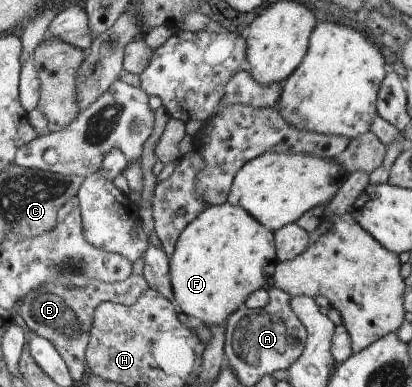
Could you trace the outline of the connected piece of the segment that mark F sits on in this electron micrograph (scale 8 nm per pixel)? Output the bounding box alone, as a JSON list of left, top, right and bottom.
[170,205,276,326]

